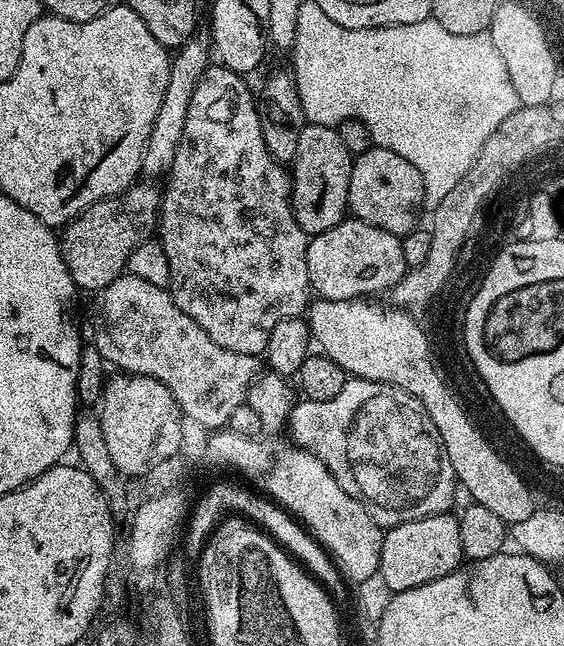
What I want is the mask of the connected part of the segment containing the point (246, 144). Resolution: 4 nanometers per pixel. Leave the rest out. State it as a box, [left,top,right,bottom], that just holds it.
[158,66,310,356]

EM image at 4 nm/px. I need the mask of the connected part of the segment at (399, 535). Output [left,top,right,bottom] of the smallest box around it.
[380,512,464,594]

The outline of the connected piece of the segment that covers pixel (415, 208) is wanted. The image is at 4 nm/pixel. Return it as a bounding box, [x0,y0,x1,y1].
[348,146,425,238]

